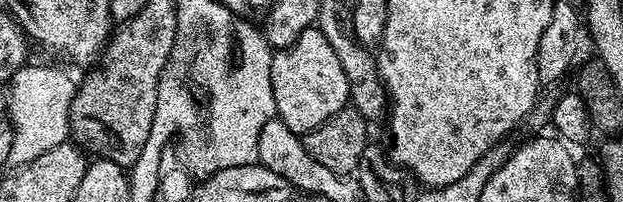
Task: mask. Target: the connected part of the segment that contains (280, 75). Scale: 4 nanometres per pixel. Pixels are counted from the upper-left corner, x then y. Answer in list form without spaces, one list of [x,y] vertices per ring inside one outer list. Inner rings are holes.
[[[316,28],[302,32],[289,47],[278,49],[271,64],[271,88],[275,96],[277,117],[292,134],[303,136],[311,128],[323,124],[349,102],[349,81],[343,76],[335,48],[327,44],[327,36]]]

